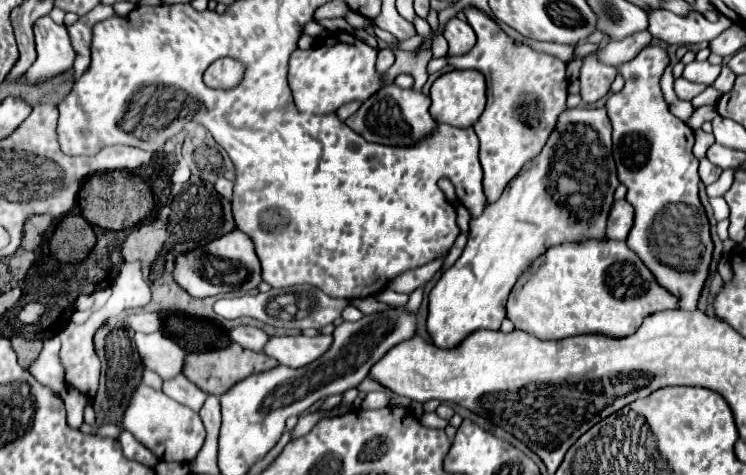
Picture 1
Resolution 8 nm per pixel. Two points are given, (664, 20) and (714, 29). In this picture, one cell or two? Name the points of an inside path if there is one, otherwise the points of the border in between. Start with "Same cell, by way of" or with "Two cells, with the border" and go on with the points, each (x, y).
Same cell, by way of (684, 24), (696, 35)

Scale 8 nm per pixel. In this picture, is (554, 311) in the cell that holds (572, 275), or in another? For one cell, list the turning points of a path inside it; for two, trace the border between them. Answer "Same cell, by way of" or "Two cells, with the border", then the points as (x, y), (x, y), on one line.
Same cell, by way of (570, 294)

